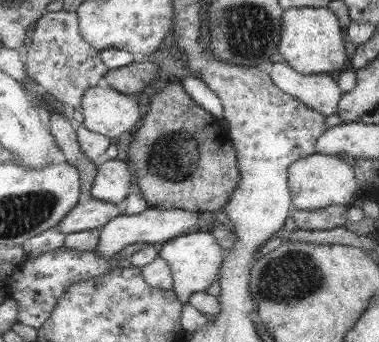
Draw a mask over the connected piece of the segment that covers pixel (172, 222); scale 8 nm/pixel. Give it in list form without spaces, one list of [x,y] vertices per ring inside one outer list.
[[[147,208],[137,215],[119,215],[100,229],[100,241],[95,253],[98,253],[100,257],[115,257],[125,247],[135,243],[153,244],[159,247],[165,242],[181,236],[185,229],[197,225],[199,220],[198,213],[179,208],[170,210]]]

